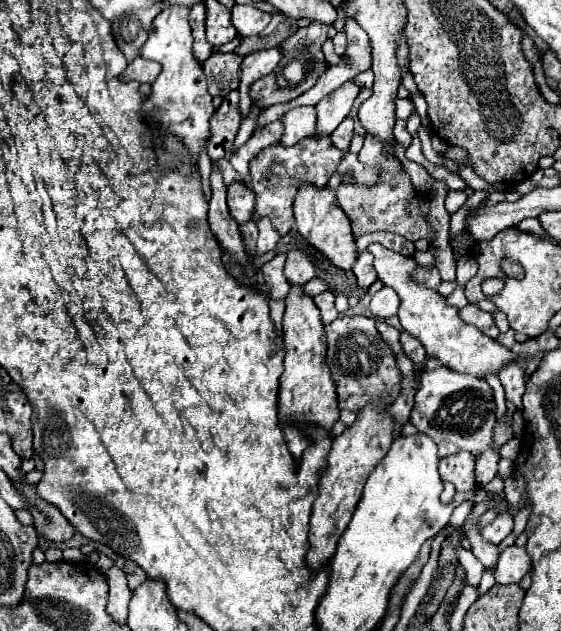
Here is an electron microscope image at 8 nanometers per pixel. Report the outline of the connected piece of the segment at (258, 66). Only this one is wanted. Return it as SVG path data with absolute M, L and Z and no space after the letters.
M278 48L258 50L258 52L252 52L252 54L242 58L242 64L240 64L240 86L238 86L242 118L248 115L250 104L252 104L250 86L256 80L264 78L266 74L270 74L276 68L278 62L280 62L280 50Z

